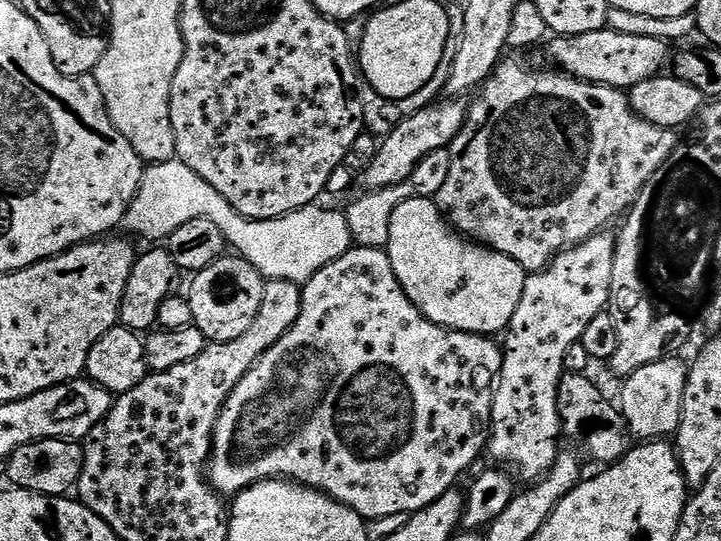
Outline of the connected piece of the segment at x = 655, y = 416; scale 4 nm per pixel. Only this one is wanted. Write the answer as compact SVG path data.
M665 358L634 370L623 381L624 389L620 392L618 407L623 415L629 433L633 432L640 442L660 442L663 436L675 437L682 418L682 402L688 381L689 365L680 358Z

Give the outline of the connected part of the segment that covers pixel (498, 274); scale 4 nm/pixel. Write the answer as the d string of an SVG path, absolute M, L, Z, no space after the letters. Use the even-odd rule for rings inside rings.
M412 196L394 210L386 251L402 290L430 322L451 328L453 332L473 332L476 336L492 338L497 335L495 332L503 333L507 329L518 310L524 289L524 268L518 266L514 258L506 258L506 254L498 254L492 248L461 236L444 219L435 199Z

